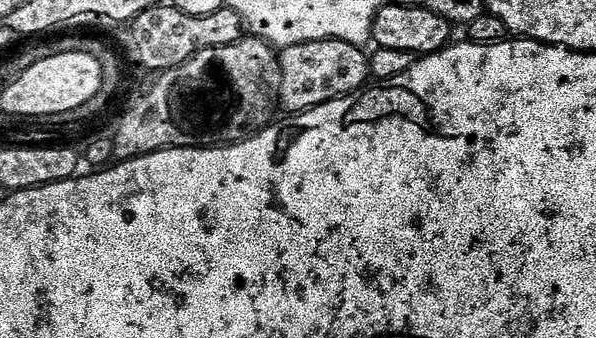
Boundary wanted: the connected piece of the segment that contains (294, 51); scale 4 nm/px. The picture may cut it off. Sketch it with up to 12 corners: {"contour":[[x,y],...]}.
{"contour":[[324,39],[280,48],[279,107],[360,92],[369,55]]}

